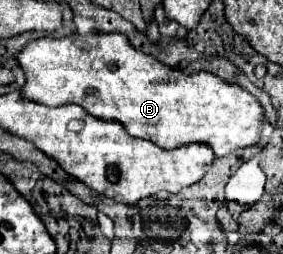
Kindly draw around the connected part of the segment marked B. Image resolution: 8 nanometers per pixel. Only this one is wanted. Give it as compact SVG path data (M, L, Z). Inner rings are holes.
M97 33L97 35L69 35L63 39L43 37L31 41L19 55L17 63L27 75L27 83L21 89L23 97L43 103L47 107L59 107L67 103L81 105L87 113L99 119L115 119L123 123L129 135L149 139L163 149L173 149L185 143L209 143L217 157L225 157L233 151L257 145L267 129L265 109L255 95L235 83L225 83L217 75L197 71L185 75L181 69L171 69L159 63L155 57L131 47L129 39L121 33Z

